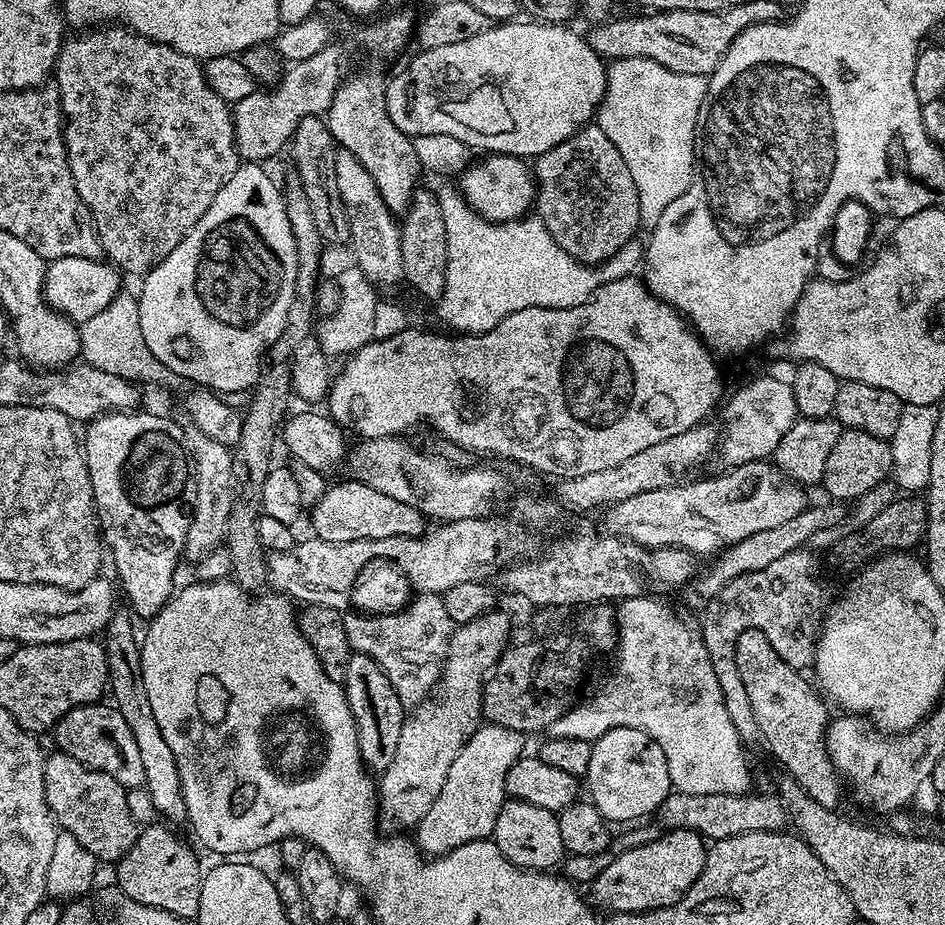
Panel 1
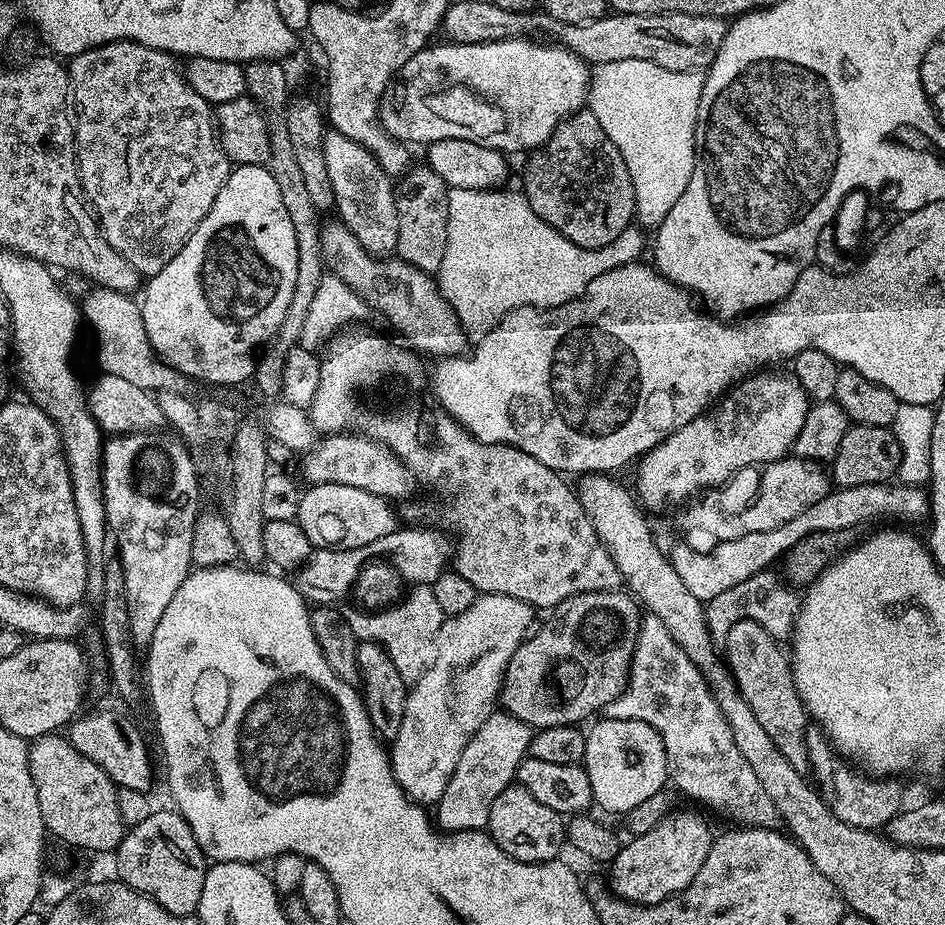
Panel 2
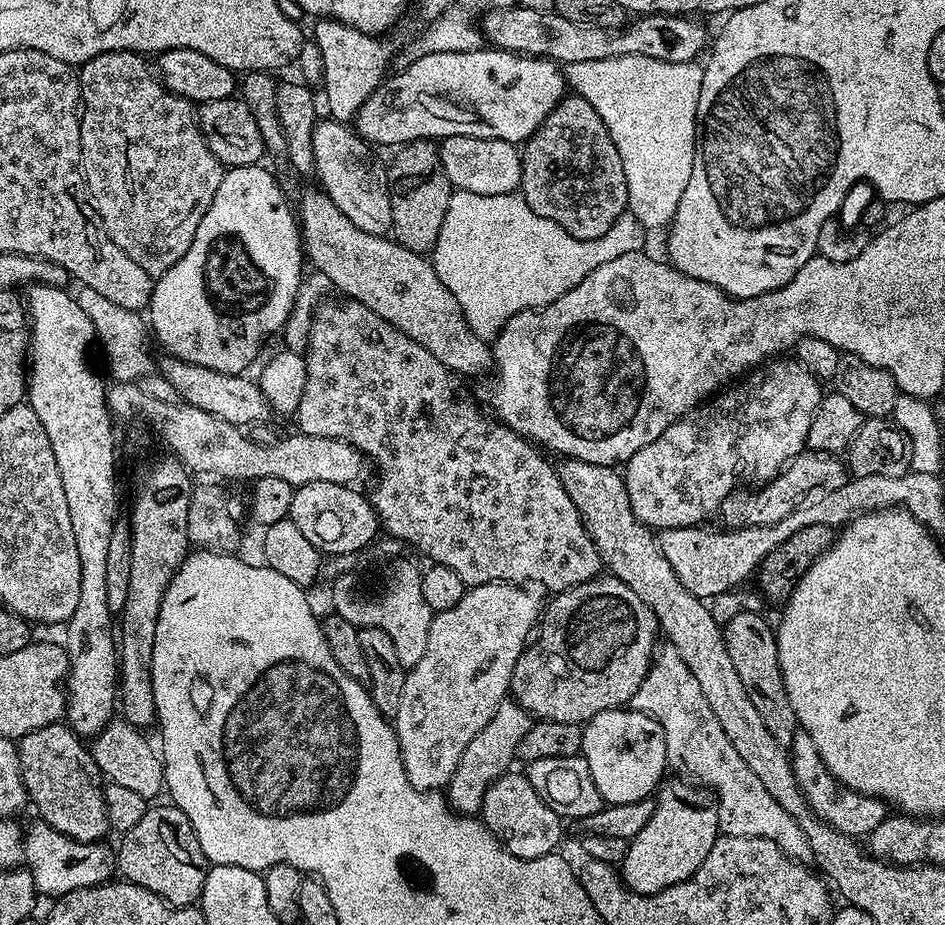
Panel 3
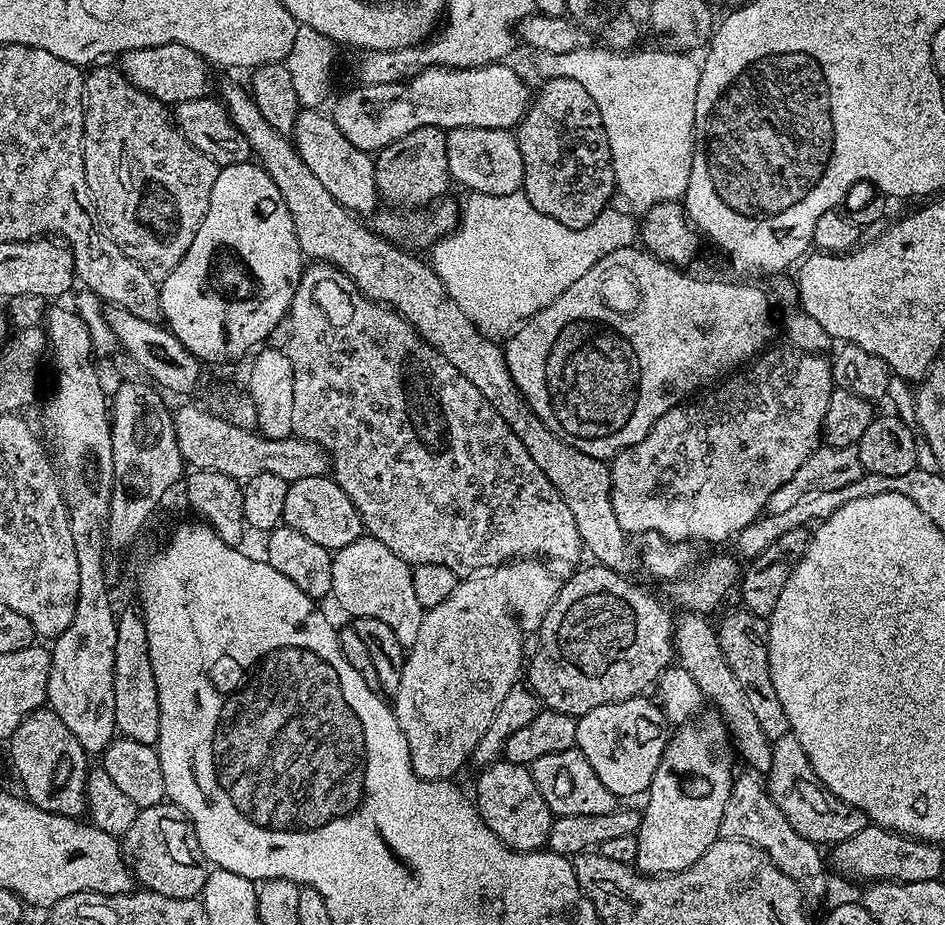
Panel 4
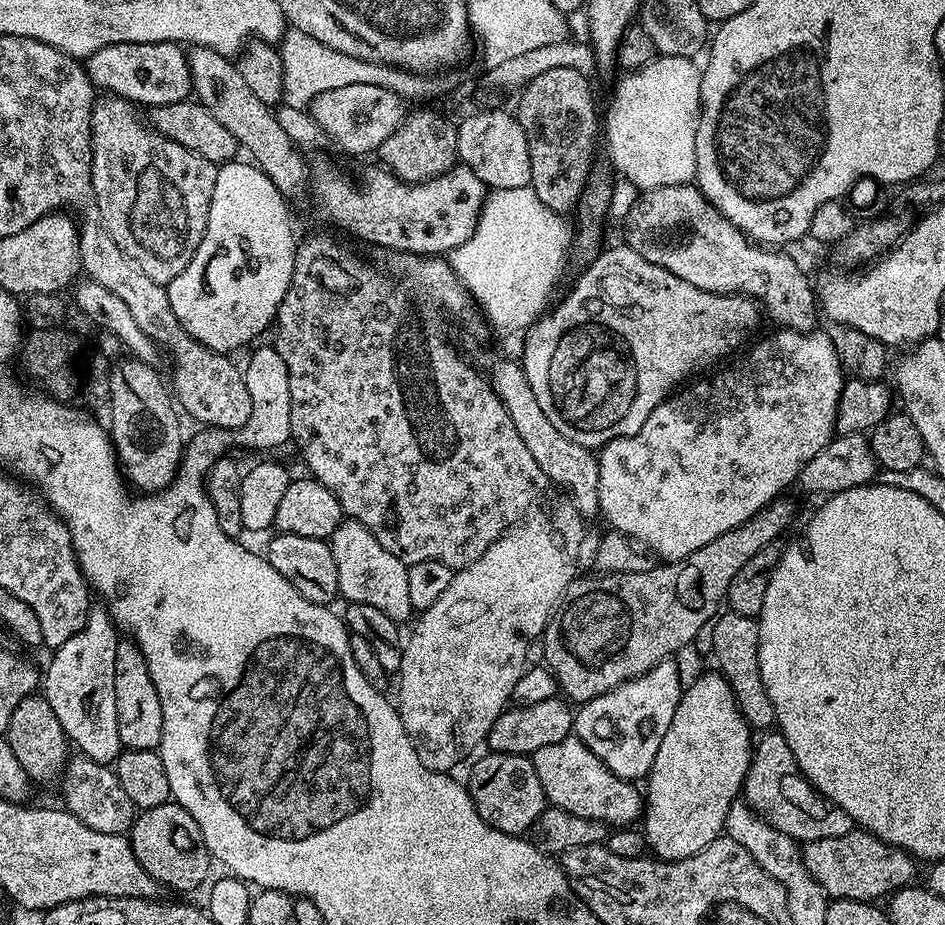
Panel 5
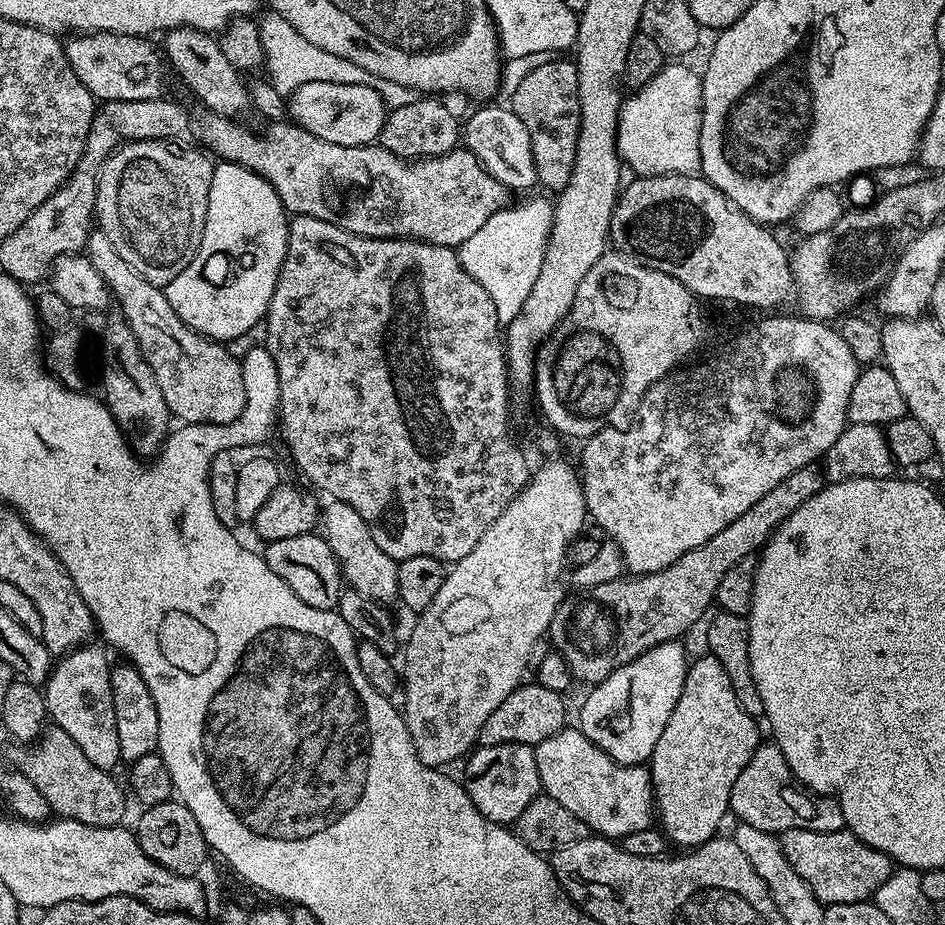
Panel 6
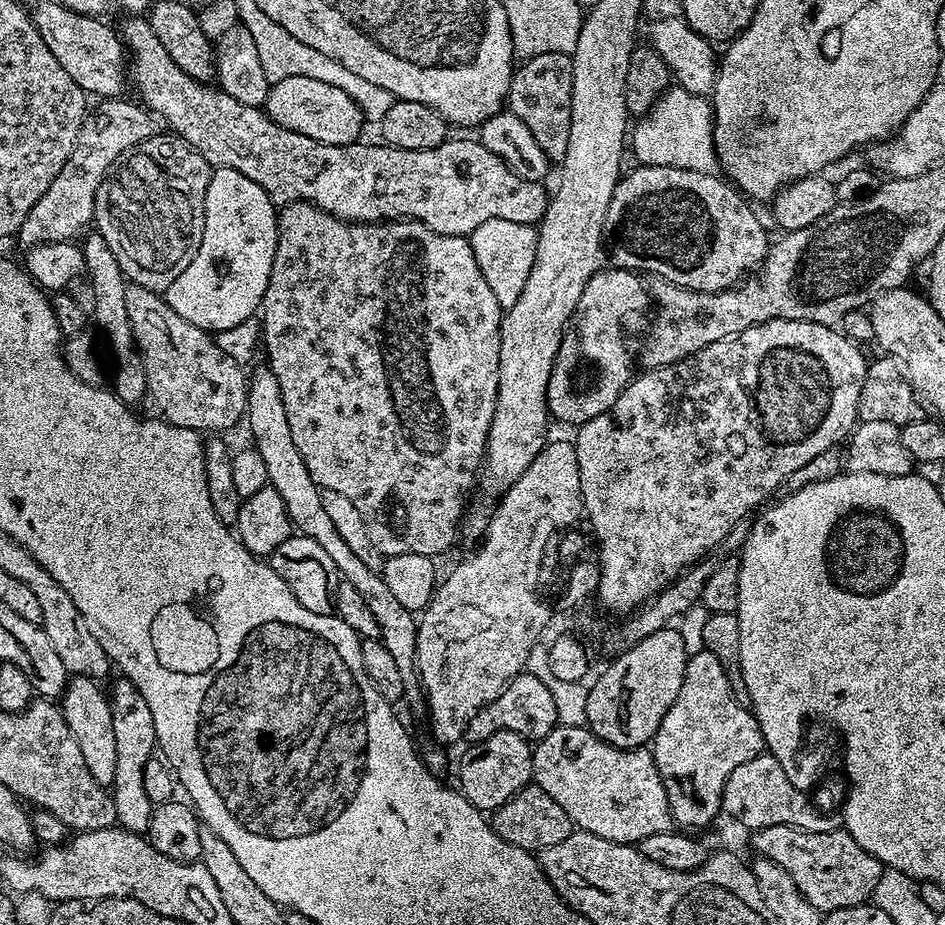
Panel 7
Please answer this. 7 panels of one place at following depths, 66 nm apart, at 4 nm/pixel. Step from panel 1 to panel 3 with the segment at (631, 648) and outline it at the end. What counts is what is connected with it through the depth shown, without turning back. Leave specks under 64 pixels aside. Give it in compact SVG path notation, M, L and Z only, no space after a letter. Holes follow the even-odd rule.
M660 650L655 653L642 686L638 686L638 694L634 694L631 707L637 712L645 712L660 723L673 769L681 768L686 775L705 780L700 782L714 793L723 835L766 838L773 840L791 860L812 860L810 842L806 842L802 826L798 826L798 822L794 822L794 818L790 818L790 814L786 814L786 810L774 802L766 786L762 786L762 781L750 771L750 766L742 762L738 750L730 746L722 726L718 726L718 718L714 718L714 710L710 710L710 702L706 702L694 674L690 674L690 666L686 666L676 652Z

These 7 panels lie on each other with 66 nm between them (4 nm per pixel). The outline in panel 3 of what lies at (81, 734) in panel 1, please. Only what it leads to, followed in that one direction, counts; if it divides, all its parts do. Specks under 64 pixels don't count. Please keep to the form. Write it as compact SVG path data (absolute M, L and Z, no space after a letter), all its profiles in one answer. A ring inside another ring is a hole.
M113 718L97 734L90 744L94 762L100 767L100 775L118 786L127 786L134 794L142 794L149 802L155 801L164 787L164 762L161 753L147 740L141 729L135 728L123 718Z

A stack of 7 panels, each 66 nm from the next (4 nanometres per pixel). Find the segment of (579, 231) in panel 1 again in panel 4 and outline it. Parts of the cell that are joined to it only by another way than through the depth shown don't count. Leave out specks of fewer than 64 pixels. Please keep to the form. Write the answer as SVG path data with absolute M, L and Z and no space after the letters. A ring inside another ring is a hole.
M553 76L541 84L544 85L541 86L540 93L531 97L528 110L514 132L518 150L522 150L522 191L530 206L546 214L546 218L554 218L554 222L562 222L562 226L585 228L603 214L605 208L613 203L612 195L615 197L618 192L606 126L602 126L598 102L594 102L590 93L579 82L574 82L574 78Z

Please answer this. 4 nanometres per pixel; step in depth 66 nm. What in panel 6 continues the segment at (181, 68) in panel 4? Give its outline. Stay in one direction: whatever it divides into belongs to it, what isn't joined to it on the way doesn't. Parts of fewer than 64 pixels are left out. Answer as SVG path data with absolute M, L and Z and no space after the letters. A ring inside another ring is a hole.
M90 32L65 43L64 54L78 82L90 90L97 101L158 100L164 88L166 60L161 49L142 36L127 36L113 32Z

